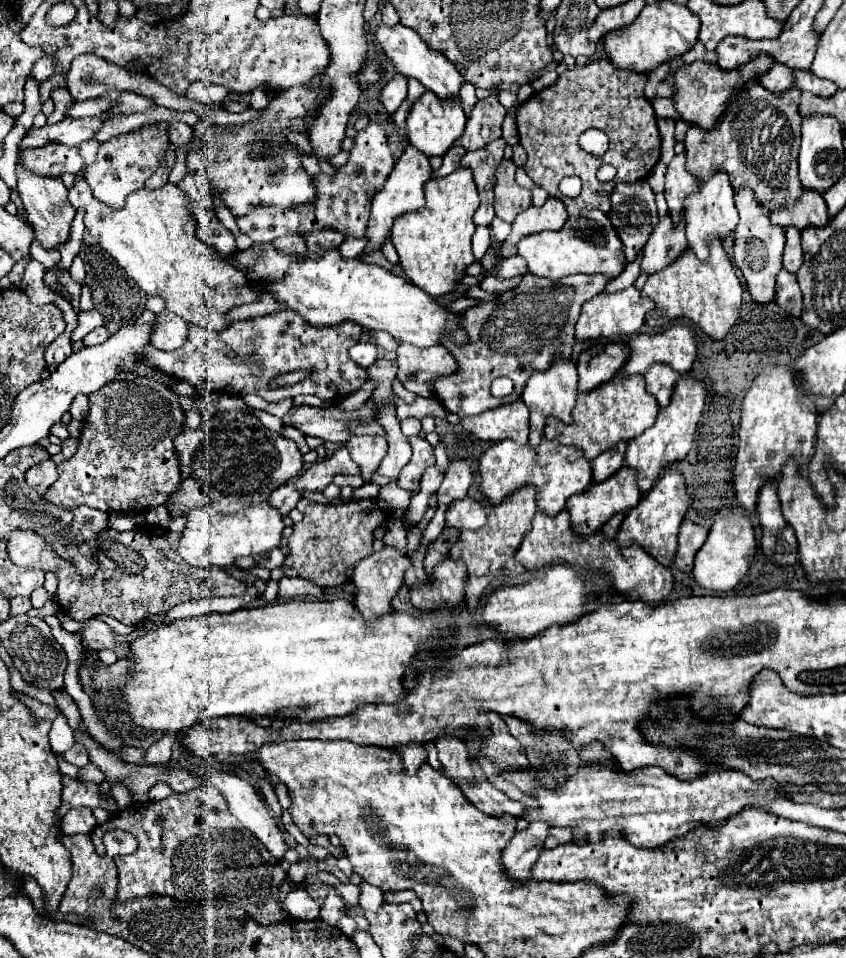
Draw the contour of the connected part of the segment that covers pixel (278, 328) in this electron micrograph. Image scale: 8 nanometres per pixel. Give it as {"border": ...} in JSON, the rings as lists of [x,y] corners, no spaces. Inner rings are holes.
{"border":[[[270,313],[262,317],[252,317],[246,321],[234,323],[230,329],[222,333],[222,341],[230,345],[234,357],[210,355],[210,347],[206,345],[206,331],[200,325],[190,325],[188,341],[184,347],[176,351],[160,351],[148,345],[144,349],[144,359],[148,365],[162,369],[164,373],[184,379],[194,387],[208,387],[220,393],[230,393],[244,397],[248,393],[260,395],[264,401],[278,403],[286,397],[296,395],[316,395],[324,401],[338,401],[354,391],[358,391],[368,375],[366,369],[356,365],[348,349],[358,343],[362,329],[360,325],[350,325],[350,321],[332,327],[310,327],[294,313]],[[286,371],[310,371],[310,375],[294,385],[270,387],[270,381]]]}

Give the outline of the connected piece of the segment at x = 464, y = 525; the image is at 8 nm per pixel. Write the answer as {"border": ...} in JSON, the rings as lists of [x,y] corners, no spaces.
{"border":[[[472,497],[454,499],[446,509],[446,525],[452,525],[456,529],[480,529],[484,523],[484,507]]]}

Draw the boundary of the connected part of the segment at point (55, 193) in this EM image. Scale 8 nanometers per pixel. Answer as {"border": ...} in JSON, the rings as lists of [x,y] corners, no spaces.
{"border":[[[16,165],[16,177],[18,193],[28,213],[28,221],[34,227],[34,241],[38,241],[44,249],[56,249],[60,243],[68,239],[70,223],[76,215],[74,207],[68,201],[68,189],[64,187],[60,177],[36,177],[34,173],[30,173],[30,169],[22,169],[22,165]]]}

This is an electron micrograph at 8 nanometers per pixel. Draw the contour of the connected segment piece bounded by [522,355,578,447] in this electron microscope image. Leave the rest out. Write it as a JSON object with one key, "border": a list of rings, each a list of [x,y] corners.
{"border":[[[554,355],[552,365],[546,371],[534,371],[532,377],[528,379],[524,391],[522,391],[522,401],[526,403],[530,411],[530,445],[538,447],[540,437],[544,435],[544,423],[546,417],[556,417],[564,423],[570,423],[570,411],[576,405],[576,391],[578,391],[578,373],[576,373],[576,363],[572,359],[558,359]]]}

